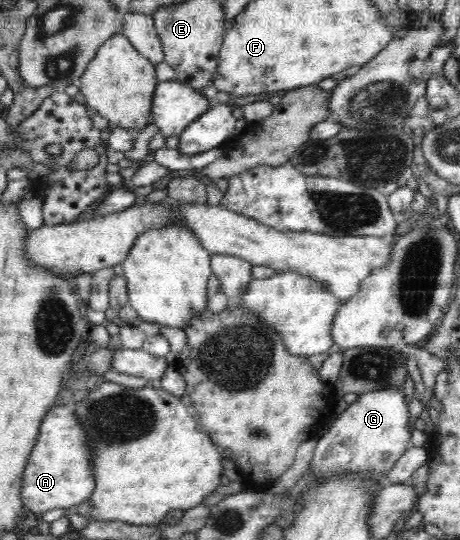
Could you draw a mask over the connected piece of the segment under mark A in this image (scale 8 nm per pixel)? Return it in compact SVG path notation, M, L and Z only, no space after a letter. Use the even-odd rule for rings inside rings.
M69 404L64 406L53 405L47 411L39 427L38 440L31 450L27 469L22 473L22 504L34 514L44 514L46 511L57 508L67 508L80 504L92 496L95 489L95 480L92 474L92 451L87 445L87 435Z

